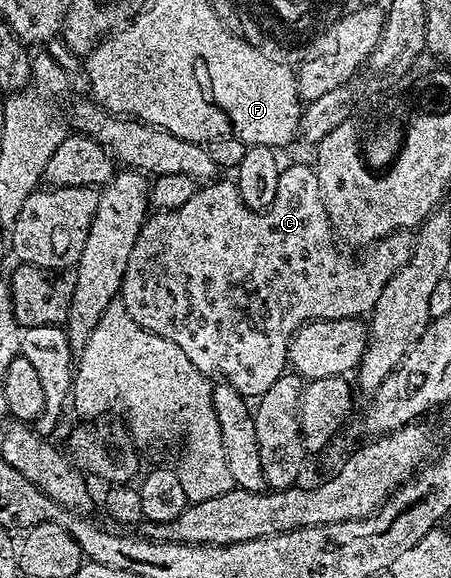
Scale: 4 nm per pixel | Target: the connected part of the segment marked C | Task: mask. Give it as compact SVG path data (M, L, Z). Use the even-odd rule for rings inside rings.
M286 165L271 208L260 212L243 204L236 181L221 181L202 185L178 210L146 217L139 240L131 248L119 298L144 330L179 344L201 374L230 382L247 400L259 400L286 373L289 344L299 327L326 318L361 318L373 311L387 280L413 255L414 235L396 230L373 243L358 262L352 262L337 251L325 196L312 165Z

